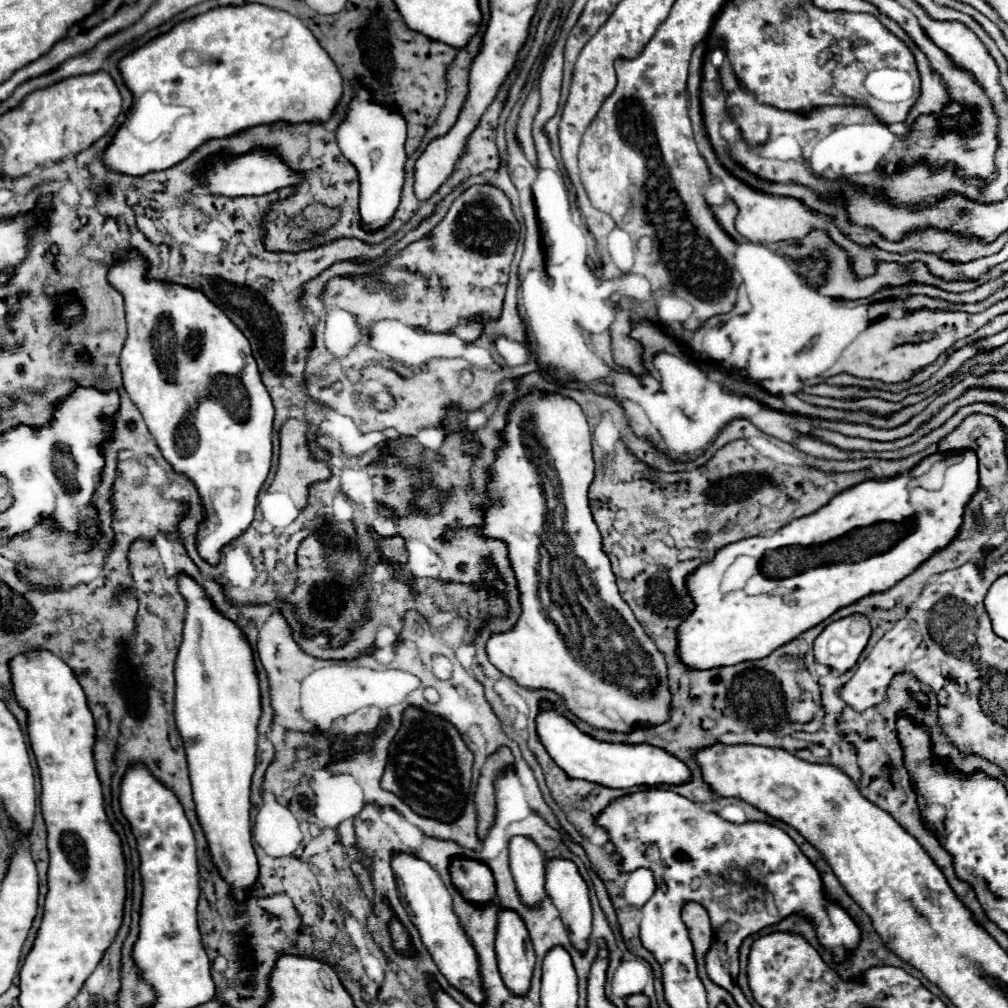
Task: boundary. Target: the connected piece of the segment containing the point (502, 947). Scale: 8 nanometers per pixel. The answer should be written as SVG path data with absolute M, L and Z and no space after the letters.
M500 910L496 956L506 988L516 996L524 996L530 990L536 956L524 922L512 910Z

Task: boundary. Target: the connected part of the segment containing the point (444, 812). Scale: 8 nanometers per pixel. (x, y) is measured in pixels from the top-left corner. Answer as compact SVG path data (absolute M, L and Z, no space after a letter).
M408 708L404 712L402 728L398 730L390 748L390 760L382 776L382 788L404 800L416 814L440 822L454 822L460 818L472 782L474 756L464 746L456 728L442 718Z

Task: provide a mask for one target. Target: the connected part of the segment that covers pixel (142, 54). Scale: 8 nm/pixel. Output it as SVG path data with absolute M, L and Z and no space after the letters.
M262 4L214 8L202 16L180 22L168 34L162 34L146 46L128 54L120 62L120 72L124 74L126 86L134 92L134 98L140 98L144 92L158 94L158 88L172 88L172 104L194 110L186 116L186 122L182 118L184 132L162 134L152 138L150 142L142 142L136 134L132 134L128 130L128 122L116 132L112 144L104 152L104 166L130 176L142 176L146 172L172 168L188 158L192 150L196 150L204 142L212 138L230 138L252 126L276 122L326 122L332 118L334 108L344 92L342 76L336 64L316 42L314 34L296 16Z

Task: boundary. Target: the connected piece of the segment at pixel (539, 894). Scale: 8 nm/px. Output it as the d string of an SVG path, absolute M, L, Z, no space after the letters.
M514 836L510 840L510 870L522 904L536 908L538 902L546 898L544 852L534 842L528 842L528 838Z

